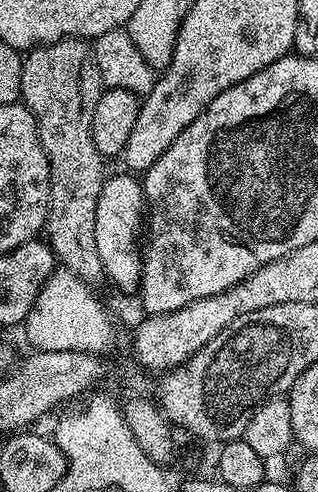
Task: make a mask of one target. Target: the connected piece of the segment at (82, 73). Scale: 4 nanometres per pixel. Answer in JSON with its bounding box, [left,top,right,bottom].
[20,38,106,286]

